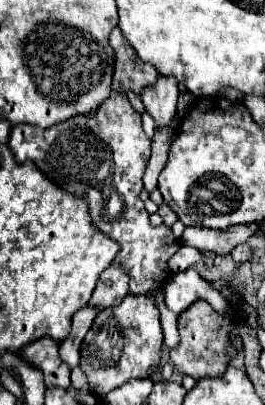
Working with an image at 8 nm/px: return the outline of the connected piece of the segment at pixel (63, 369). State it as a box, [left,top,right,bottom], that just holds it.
[20,336,70,388]

